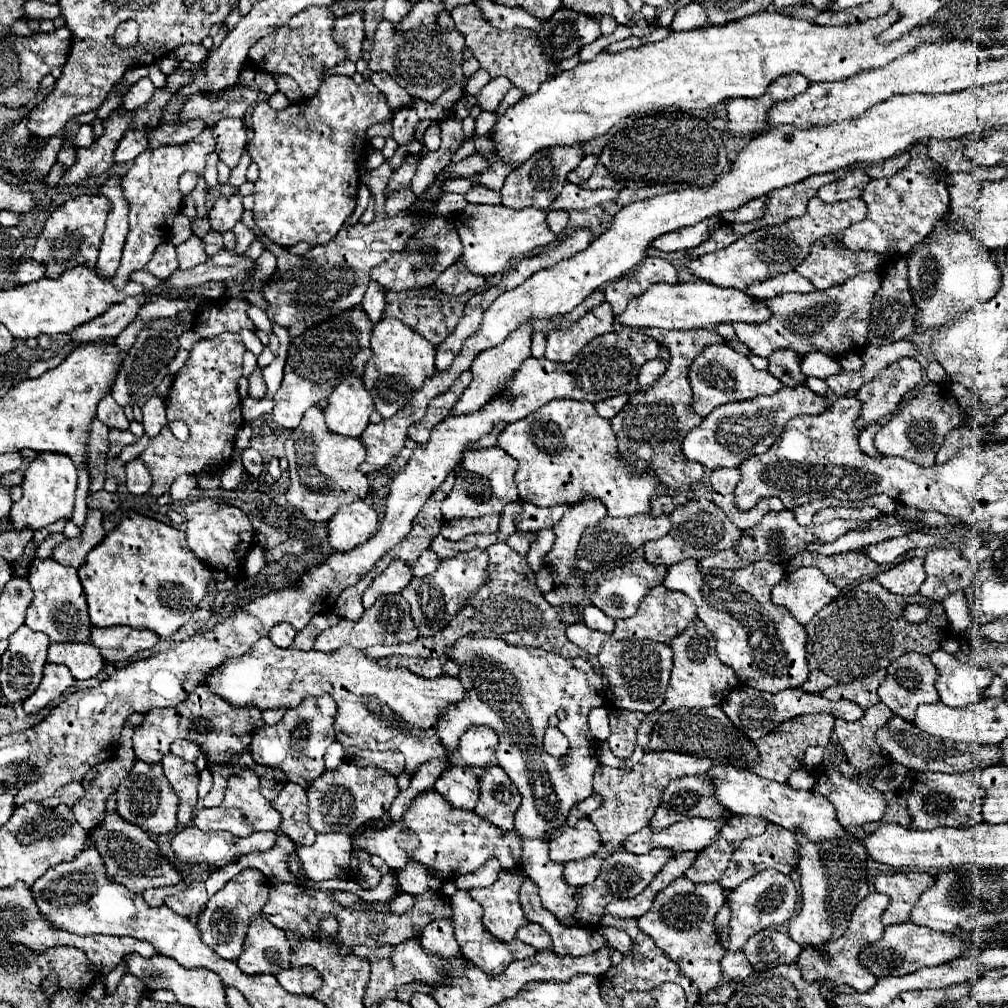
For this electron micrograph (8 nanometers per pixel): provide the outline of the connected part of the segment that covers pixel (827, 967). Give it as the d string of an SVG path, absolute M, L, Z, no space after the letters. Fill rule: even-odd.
M871 892L851 912L851 920L849 920L849 926L847 926L847 934L843 934L841 938L837 938L833 942L823 944L817 950L815 950L815 946L803 946L803 950L797 956L795 964L801 970L801 976L803 976L805 982L819 982L819 994L825 1000L835 998L839 994L837 988L841 988L841 986L849 986L855 992L867 992L867 990L871 990L875 986L877 976L873 972L869 972L859 962L859 954L861 954L861 950L865 946L869 946L873 942L879 942L883 938L885 926L881 924L881 914L887 908L887 904L889 904L889 898L887 896L883 896L879 892Z

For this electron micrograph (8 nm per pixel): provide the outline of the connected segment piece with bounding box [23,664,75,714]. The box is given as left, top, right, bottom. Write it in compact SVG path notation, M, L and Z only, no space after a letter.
M45 664L43 668L43 680L37 686L35 694L31 694L25 702L23 708L29 714L37 714L43 710L51 700L59 698L63 692L67 692L75 684L75 678L67 670L67 666L61 664Z

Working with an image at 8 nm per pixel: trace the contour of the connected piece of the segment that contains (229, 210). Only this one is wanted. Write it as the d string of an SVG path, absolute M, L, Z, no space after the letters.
M233 194L229 198L221 196L209 214L211 228L217 232L231 230L241 220L241 214L243 214L243 196L241 194Z

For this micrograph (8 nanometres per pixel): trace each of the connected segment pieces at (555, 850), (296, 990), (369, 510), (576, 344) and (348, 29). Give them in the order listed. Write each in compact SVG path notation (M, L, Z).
M581 818L577 826L563 826L563 830L555 832L549 844L551 858L555 862L571 862L597 854L601 848L601 838L589 818Z
M311 966L283 970L277 974L277 980L291 994L315 994L323 984L321 974Z
M365 500L341 506L339 512L329 520L329 544L337 552L347 552L367 542L379 526L377 510Z
M603 302L573 322L569 328L551 330L547 334L545 358L555 362L569 362L587 342L607 332L613 332L613 310L609 302Z
M351 12L345 18L339 18L335 22L335 38L339 38L343 42L343 46L347 46L347 58L357 62L359 54L361 54L361 44L365 38L365 30L363 30L363 12Z

